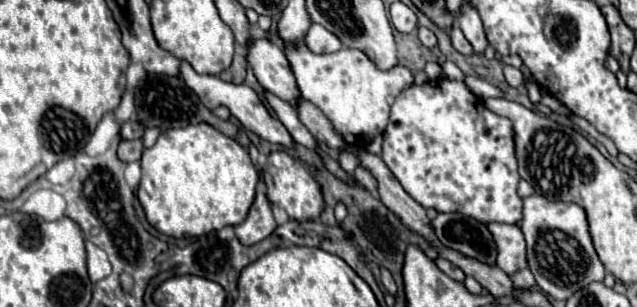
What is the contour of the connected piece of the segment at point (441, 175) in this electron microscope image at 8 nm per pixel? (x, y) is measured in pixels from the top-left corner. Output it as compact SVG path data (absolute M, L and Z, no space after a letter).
M435 79L403 89L391 107L381 157L405 191L425 209L433 207L443 213L457 211L481 223L517 225L523 219L523 199L517 195L519 171L515 159L513 125L507 117L489 111L483 101L475 97L461 81Z

